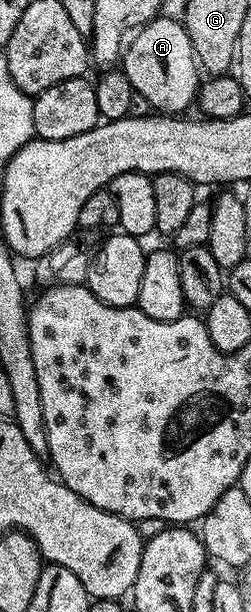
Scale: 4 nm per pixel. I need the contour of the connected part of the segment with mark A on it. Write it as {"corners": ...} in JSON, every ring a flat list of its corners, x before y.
{"corners":[[157,16,146,25,140,27,131,35,126,49,122,55,122,69,124,75,137,94,146,96,149,107,161,114,180,116,185,113,188,105,195,103,198,98,198,87,202,81,201,71,198,69,196,53,190,44,190,36,186,32,183,21]]}

